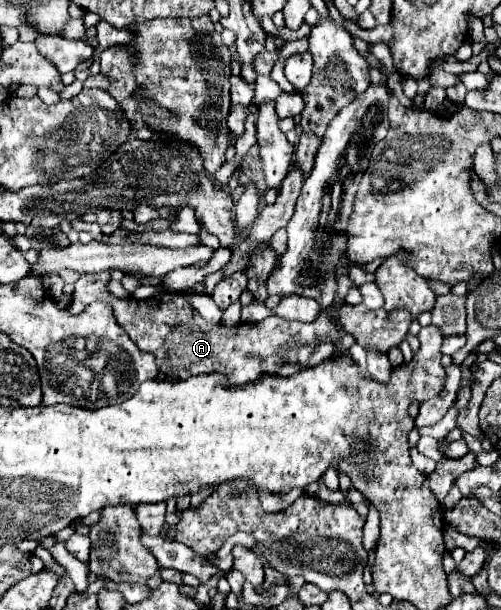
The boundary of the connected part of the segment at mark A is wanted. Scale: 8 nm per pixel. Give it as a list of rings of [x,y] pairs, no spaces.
[[[100,271],[94,275],[80,275],[76,281],[72,301],[68,311],[78,315],[92,301],[104,301],[112,307],[118,325],[128,333],[128,337],[138,345],[138,349],[152,353],[156,357],[156,365],[162,373],[174,373],[178,379],[202,375],[202,373],[220,373],[232,385],[242,385],[258,379],[262,373],[274,373],[284,363],[298,361],[306,367],[306,361],[314,353],[314,337],[328,333],[330,341],[340,339],[338,327],[334,327],[334,319],[328,321],[328,313],[336,315],[336,307],[320,311],[314,323],[286,321],[280,317],[268,317],[260,323],[240,323],[238,327],[226,327],[222,323],[208,323],[200,317],[200,313],[188,303],[184,295],[178,295],[176,303],[160,303],[160,301],[134,301],[134,299],[118,299],[108,293],[106,283],[110,281],[110,273]]]

